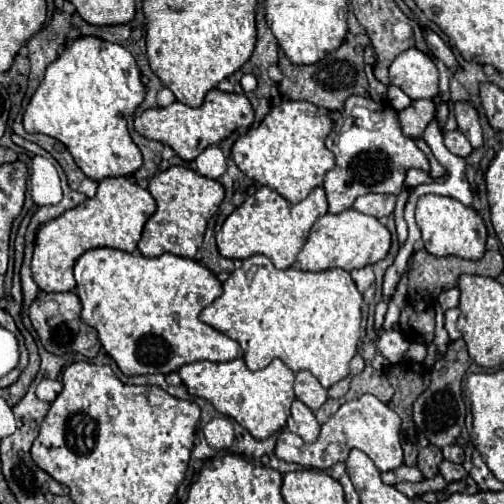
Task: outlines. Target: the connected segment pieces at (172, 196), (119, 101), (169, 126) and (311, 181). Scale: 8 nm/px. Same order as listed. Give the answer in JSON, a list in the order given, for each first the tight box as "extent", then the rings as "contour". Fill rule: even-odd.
[{"extent":[139,166,225,258],"contour":[[[169,166],[167,170],[155,174],[149,180],[149,192],[157,202],[155,214],[147,220],[143,228],[143,236],[139,240],[139,250],[147,258],[161,256],[171,252],[183,258],[195,258],[193,254],[199,250],[207,220],[217,212],[225,190],[217,180],[209,180],[185,166]]]},{"extent":[23,36,145,180],"contour":[[[83,36],[47,66],[45,78],[23,114],[23,126],[29,134],[41,132],[63,142],[91,180],[131,176],[141,166],[141,152],[127,132],[127,114],[133,114],[143,98],[145,88],[131,52],[119,44]]]},{"extent":[135,90,253,162],"contour":[[[211,90],[203,104],[199,108],[189,108],[181,102],[173,102],[171,106],[165,108],[153,108],[145,110],[141,116],[135,118],[135,130],[149,138],[157,140],[165,146],[171,146],[177,156],[181,156],[185,162],[195,160],[207,146],[219,144],[225,140],[231,132],[239,128],[249,128],[253,124],[253,108],[247,96],[235,94],[235,92],[221,92],[221,90]]]},{"extent":[231,100,335,202],"contour":[[[287,100],[287,102],[279,104],[279,106],[273,106],[271,112],[259,124],[259,128],[251,128],[243,136],[239,136],[237,142],[231,148],[231,156],[233,156],[233,162],[237,164],[237,168],[243,174],[247,174],[249,178],[253,178],[255,182],[277,190],[289,202],[301,202],[301,200],[307,198],[307,194],[313,188],[317,188],[317,186],[323,184],[325,172],[329,172],[335,166],[333,152],[325,148],[325,138],[331,132],[331,128],[333,128],[333,122],[325,114],[325,110],[317,108],[311,102],[293,102],[293,100]]]}]

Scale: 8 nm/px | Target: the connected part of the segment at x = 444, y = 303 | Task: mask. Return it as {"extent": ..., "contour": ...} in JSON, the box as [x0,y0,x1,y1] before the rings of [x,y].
{"extent":[437,288,459,310],"contour":[[[451,288],[451,290],[443,292],[443,294],[437,298],[437,302],[441,304],[443,310],[447,310],[447,308],[455,308],[455,306],[459,304],[459,290],[457,290],[457,288]]]}

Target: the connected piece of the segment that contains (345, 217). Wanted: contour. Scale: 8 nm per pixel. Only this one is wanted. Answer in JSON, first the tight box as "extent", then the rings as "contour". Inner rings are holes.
{"extent":[297,208,391,272],"contour":[[[349,208],[343,210],[341,214],[327,212],[325,216],[321,216],[313,224],[311,234],[305,246],[301,248],[297,260],[301,270],[309,270],[309,272],[323,272],[329,268],[343,268],[351,272],[355,268],[363,268],[383,260],[389,248],[391,248],[391,232],[375,216],[367,216]]]}

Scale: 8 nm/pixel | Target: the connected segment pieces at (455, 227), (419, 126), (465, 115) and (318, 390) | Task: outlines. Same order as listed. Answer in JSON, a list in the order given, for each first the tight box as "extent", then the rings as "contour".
[{"extent":[415,196,487,260],"contour":[[[421,196],[417,200],[415,208],[417,226],[421,230],[425,250],[433,256],[459,256],[465,260],[479,260],[485,254],[485,240],[487,240],[487,228],[483,218],[471,208],[461,204],[455,198],[447,196]]]},{"extent":[399,100,435,138],"contour":[[[415,100],[407,110],[399,112],[399,122],[409,138],[419,138],[429,124],[429,120],[435,116],[435,104],[431,100]]]},{"extent":[453,102,483,148],"contour":[[[455,102],[453,112],[457,118],[459,130],[467,136],[467,140],[471,142],[473,148],[479,148],[483,144],[483,132],[481,132],[477,110],[469,102]]]},{"extent":[295,370,327,412],"contour":[[[303,370],[295,374],[295,396],[315,412],[325,404],[327,390],[319,384],[319,380],[311,372]]]}]

